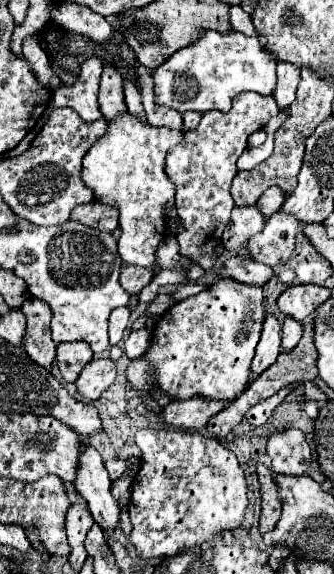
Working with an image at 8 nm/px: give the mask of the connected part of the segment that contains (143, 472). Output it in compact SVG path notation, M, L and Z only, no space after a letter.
M139 430L135 442L143 456L131 486L133 530L127 538L139 558L171 558L241 528L249 486L237 456L217 438L183 430Z

